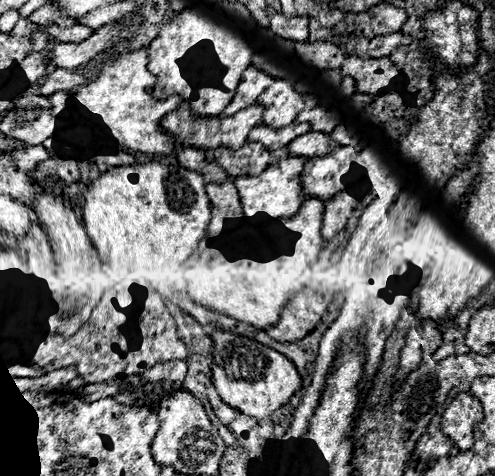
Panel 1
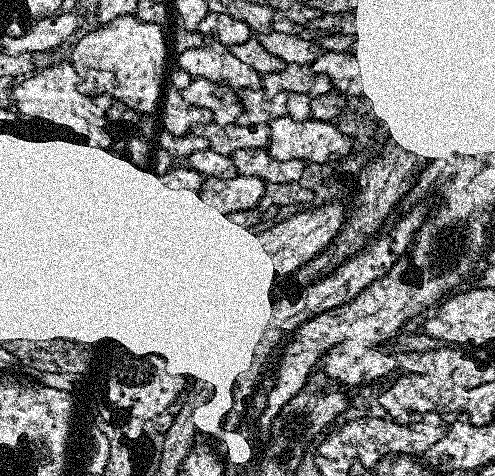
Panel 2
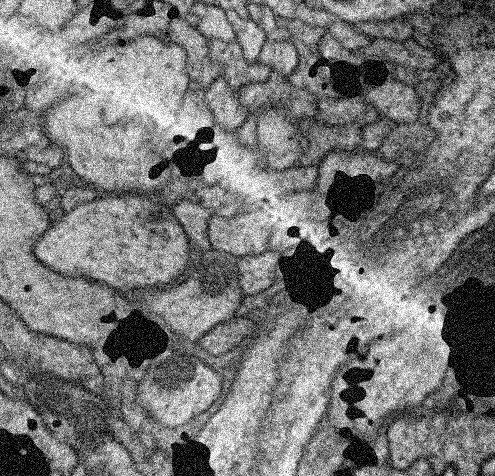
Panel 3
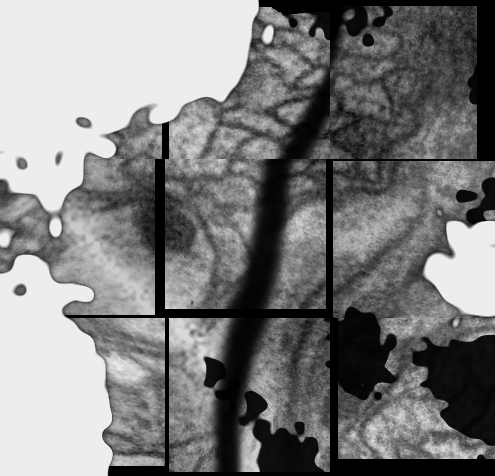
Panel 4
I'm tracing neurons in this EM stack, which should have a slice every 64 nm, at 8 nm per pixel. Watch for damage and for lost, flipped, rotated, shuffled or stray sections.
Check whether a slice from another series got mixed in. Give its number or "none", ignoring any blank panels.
none

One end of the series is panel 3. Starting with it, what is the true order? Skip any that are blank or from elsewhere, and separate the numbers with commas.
3, 2, 1, 4

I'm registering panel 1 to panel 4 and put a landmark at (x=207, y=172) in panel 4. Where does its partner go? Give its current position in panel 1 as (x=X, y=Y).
(x=225, y=143)

